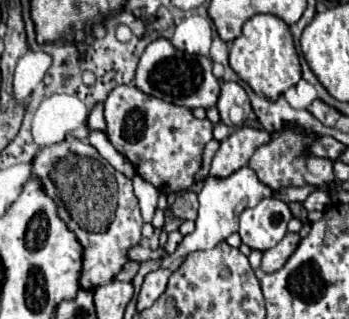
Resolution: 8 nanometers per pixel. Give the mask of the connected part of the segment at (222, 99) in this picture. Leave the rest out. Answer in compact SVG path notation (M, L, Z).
M223 83L221 85L221 95L219 95L219 101L217 101L217 109L221 113L221 121L229 127L233 127L233 121L231 121L231 109L233 107L241 107L245 113L251 111L251 105L249 105L249 97L245 93L245 89L239 85L239 83Z

